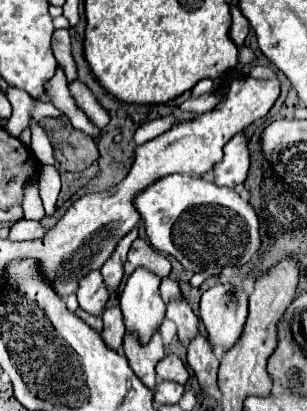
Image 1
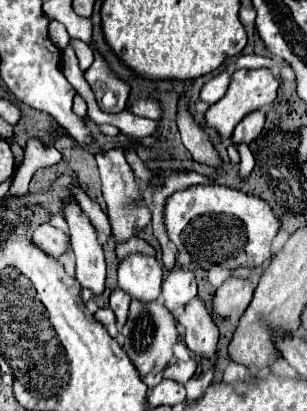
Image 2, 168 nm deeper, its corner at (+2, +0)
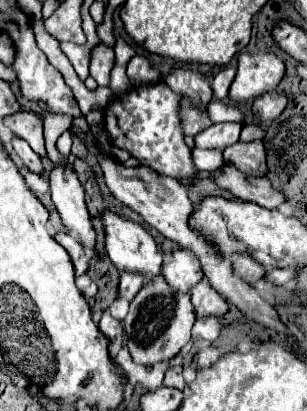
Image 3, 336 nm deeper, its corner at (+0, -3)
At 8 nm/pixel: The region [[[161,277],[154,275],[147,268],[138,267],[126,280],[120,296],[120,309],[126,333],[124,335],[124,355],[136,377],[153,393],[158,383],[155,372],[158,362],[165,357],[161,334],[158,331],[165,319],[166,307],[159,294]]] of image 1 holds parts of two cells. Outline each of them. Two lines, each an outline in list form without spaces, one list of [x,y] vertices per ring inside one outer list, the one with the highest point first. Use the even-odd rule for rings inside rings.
[[[138,267],[126,280],[120,296],[120,309],[126,333],[133,333],[139,344],[148,344],[165,319],[166,307],[159,294],[161,277]]]
[[[156,331],[148,344],[141,345],[133,333],[125,333],[123,340],[124,355],[136,377],[153,393],[158,383],[155,372],[158,362],[165,357],[161,334]]]

